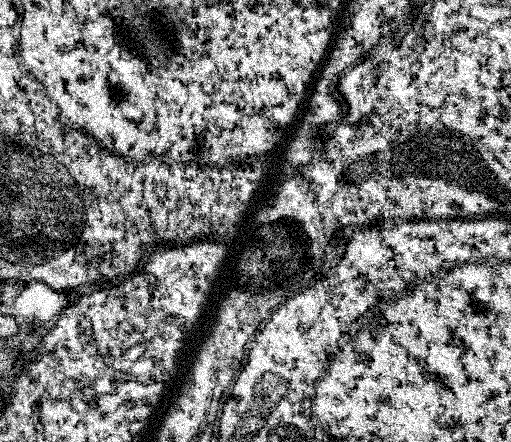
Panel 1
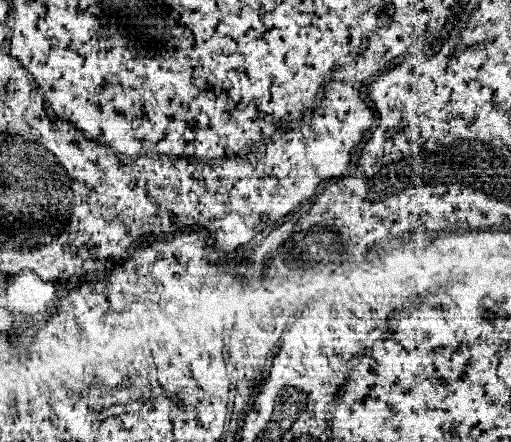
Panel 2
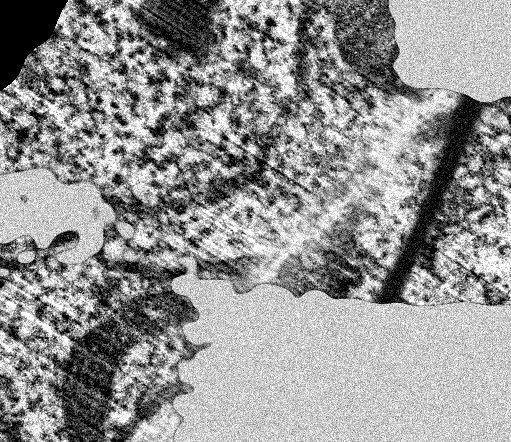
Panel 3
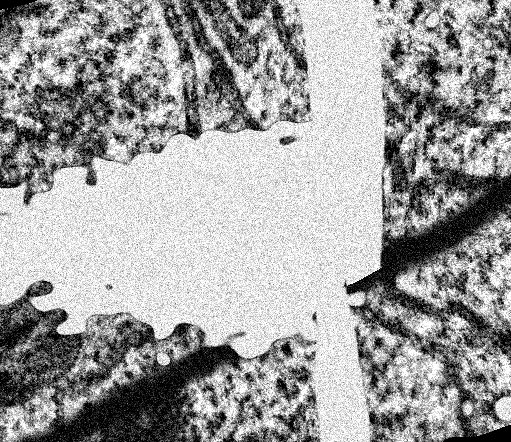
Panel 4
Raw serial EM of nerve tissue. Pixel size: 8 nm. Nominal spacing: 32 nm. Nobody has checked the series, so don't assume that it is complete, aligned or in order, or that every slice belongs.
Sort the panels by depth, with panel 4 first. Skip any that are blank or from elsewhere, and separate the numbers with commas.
4, 3, 2, 1

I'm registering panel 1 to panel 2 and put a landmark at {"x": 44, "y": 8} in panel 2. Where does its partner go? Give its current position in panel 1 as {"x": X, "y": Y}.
{"x": 52, "y": 15}

